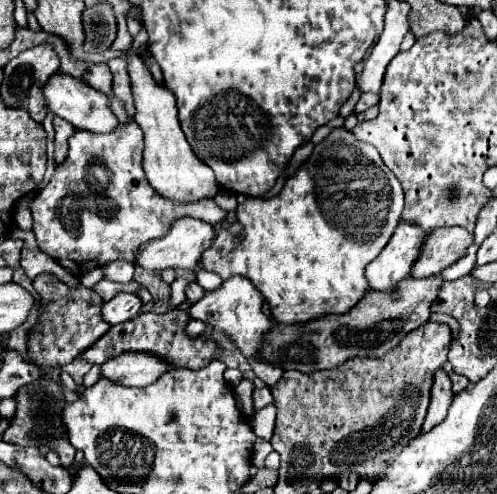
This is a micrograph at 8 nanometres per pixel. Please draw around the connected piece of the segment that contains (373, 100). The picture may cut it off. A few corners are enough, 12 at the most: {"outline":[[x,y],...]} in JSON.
{"outline":[[365,92],[359,98],[355,112],[379,104],[379,94]]}

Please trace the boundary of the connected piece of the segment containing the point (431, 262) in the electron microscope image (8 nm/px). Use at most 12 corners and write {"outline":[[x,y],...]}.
{"outline":[[435,228],[411,276],[429,278],[467,254],[473,234]]}

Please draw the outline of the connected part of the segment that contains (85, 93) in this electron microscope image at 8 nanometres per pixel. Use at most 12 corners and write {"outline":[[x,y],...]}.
{"outline":[[73,76],[43,86],[47,108],[77,130],[111,132],[109,98]]}

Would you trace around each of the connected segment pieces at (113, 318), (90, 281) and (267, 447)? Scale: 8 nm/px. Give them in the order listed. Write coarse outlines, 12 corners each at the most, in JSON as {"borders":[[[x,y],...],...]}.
{"borders":[[[117,294],[103,304],[111,326],[133,320],[141,310],[135,294]],[[95,268],[81,278],[81,284],[93,288],[105,278],[103,268]],[[257,440],[253,448],[253,464],[265,466],[265,458],[273,452],[271,444]]]}

